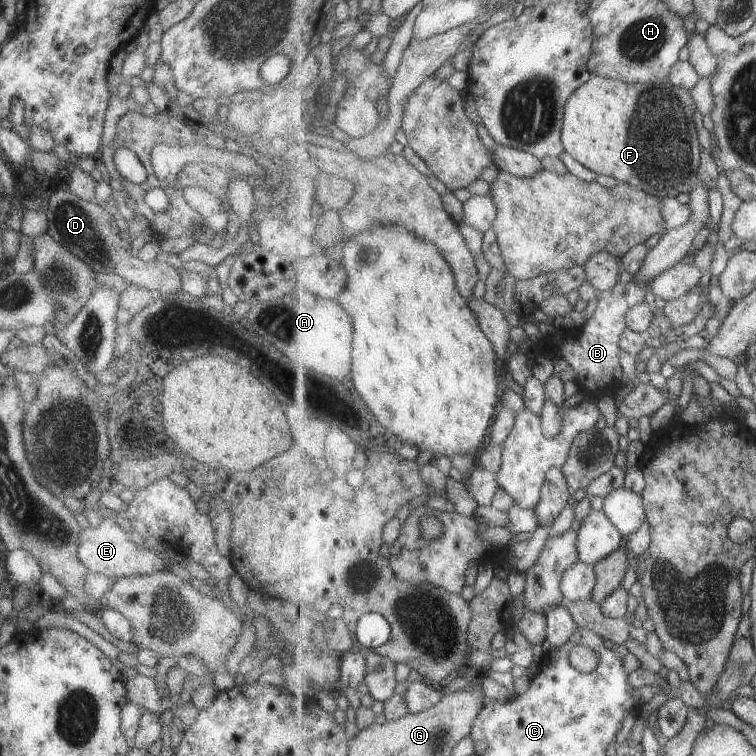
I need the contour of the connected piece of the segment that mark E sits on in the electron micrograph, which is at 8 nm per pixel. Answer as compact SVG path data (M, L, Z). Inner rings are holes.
M106 518L97 527L82 529L76 554L89 572L98 572L116 579L154 574L168 567L166 560L162 559L160 554L145 548L144 545L136 545L128 538L128 533L110 518Z

